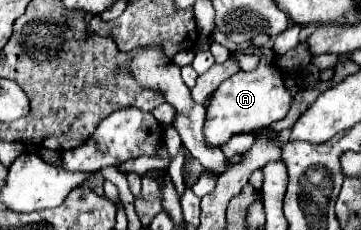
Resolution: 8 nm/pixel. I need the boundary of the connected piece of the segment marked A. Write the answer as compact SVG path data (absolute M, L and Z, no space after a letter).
M265 50L265 56L261 58L259 66L253 72L239 70L209 96L207 118L203 128L207 146L219 148L237 134L267 128L273 122L285 118L293 96L283 88L283 72L279 68L271 68L273 62L275 62L275 54L271 50Z

